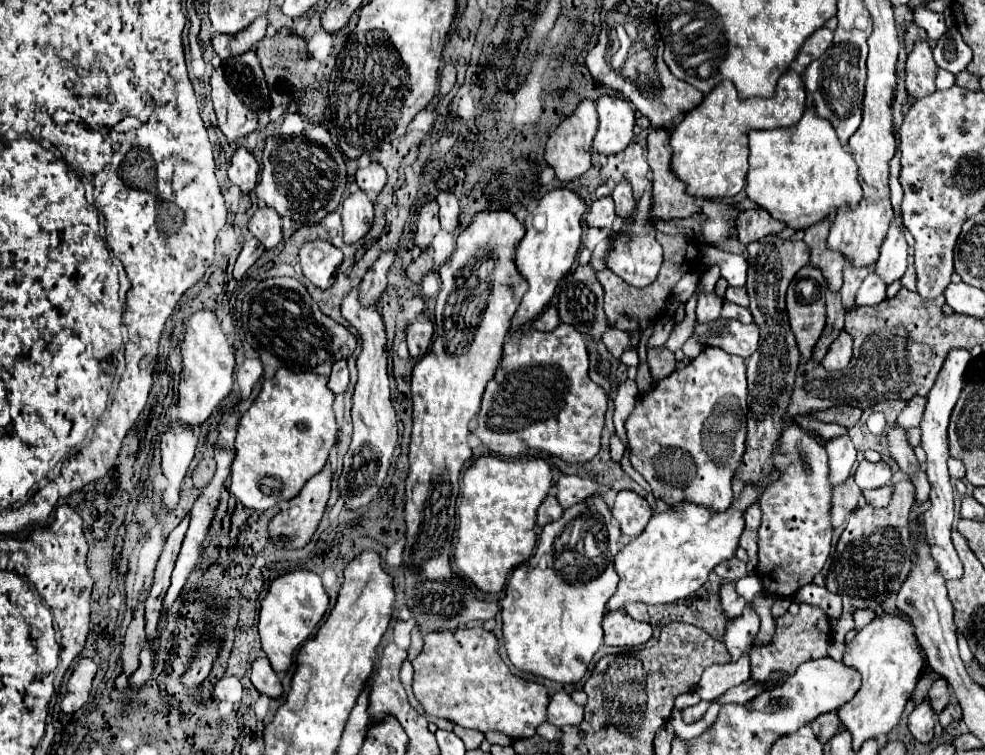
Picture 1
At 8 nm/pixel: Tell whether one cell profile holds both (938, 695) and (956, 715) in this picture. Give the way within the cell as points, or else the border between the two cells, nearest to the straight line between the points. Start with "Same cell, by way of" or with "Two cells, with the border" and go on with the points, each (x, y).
Two cells, with the border (936, 719), (952, 701)

